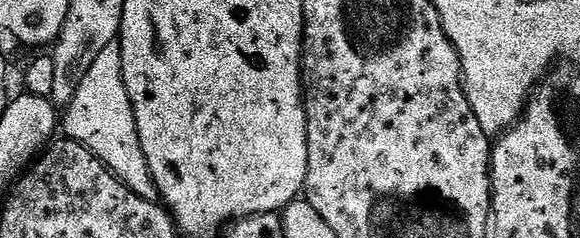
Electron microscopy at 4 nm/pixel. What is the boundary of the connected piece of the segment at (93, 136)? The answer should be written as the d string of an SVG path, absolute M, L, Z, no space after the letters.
M120 42L107 45L107 49L95 57L95 65L87 69L87 77L79 81L75 97L63 111L63 131L90 151L131 193L143 199L160 200L161 194L151 177L147 157L143 157L143 145L139 145L139 129L123 81Z

